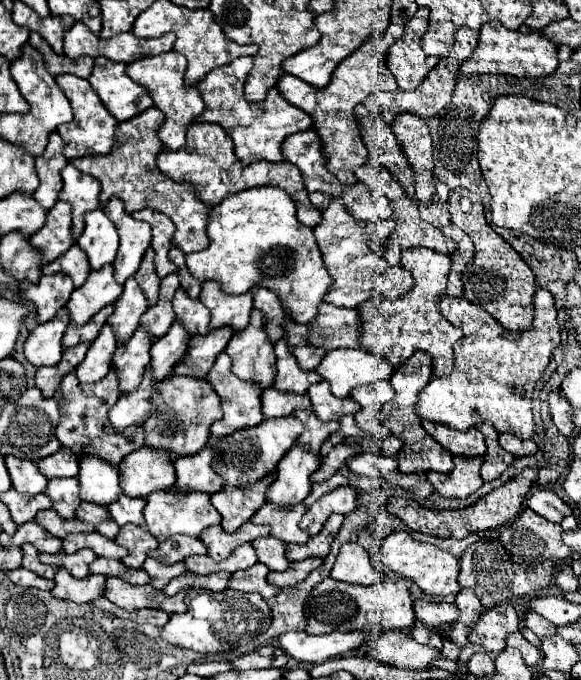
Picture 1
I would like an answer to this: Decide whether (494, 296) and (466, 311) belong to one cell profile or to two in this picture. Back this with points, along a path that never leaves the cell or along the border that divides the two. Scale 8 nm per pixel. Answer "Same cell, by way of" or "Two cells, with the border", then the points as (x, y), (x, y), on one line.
Two cells, with the border (463, 296), (471, 301), (471, 303), (475, 303), (475, 305), (479, 305), (479, 307), (488, 311), (500, 323), (500, 326), (512, 332)

